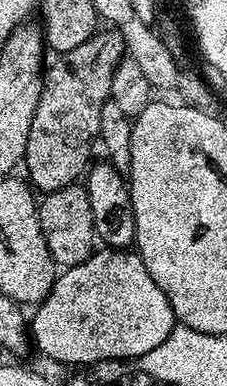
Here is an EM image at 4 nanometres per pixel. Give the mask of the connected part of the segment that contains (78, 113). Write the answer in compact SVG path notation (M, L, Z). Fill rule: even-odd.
M103 30L92 35L89 41L85 41L85 45L77 45L77 49L62 52L56 58L59 60L52 67L50 64L46 68L41 97L37 101L37 113L33 113L33 126L29 129L29 141L25 145L23 154L23 163L25 168L27 167L28 175L26 178L36 192L46 193L68 187L88 170L92 162L91 146L96 146L99 137L101 109L110 100L111 82L115 70L119 67L120 59L125 55L125 40L119 31Z

